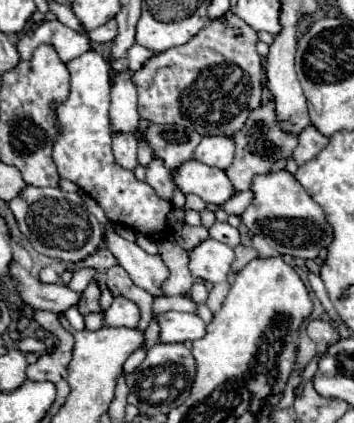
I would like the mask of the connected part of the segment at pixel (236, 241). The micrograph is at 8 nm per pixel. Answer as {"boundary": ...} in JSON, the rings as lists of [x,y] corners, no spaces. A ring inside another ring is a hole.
{"boundary":[[[214,223],[212,227],[210,227],[210,237],[212,239],[216,239],[216,241],[220,241],[220,243],[226,243],[228,247],[236,247],[236,245],[240,245],[240,231],[236,229],[236,227],[232,227],[232,225],[228,225],[228,223]]]}

